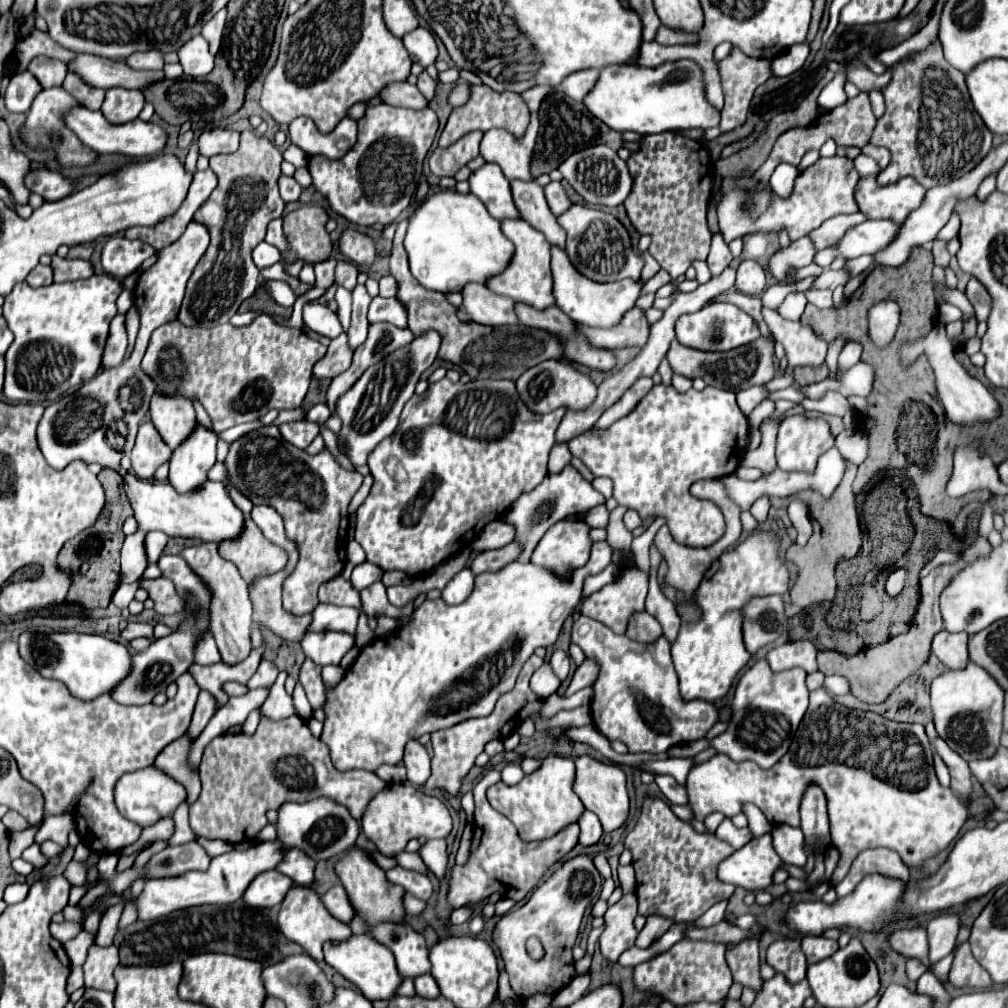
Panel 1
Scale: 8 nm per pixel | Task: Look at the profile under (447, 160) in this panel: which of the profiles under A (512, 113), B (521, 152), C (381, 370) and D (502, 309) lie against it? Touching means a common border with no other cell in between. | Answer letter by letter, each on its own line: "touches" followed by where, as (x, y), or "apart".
A: touches (461, 138)
B: touches (479, 144)
C: apart
D: apart

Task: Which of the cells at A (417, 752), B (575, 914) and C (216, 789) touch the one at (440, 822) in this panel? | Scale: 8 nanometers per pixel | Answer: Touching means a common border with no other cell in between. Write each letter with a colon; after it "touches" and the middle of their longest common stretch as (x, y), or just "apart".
A: touches (415, 785)
B: apart
C: touches (371, 799)

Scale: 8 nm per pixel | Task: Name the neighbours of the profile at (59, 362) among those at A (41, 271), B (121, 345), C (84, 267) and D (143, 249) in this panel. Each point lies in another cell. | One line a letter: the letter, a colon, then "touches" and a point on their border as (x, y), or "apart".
A: touches (37, 286)
B: touches (105, 341)
C: touches (73, 281)
D: touches (113, 276)

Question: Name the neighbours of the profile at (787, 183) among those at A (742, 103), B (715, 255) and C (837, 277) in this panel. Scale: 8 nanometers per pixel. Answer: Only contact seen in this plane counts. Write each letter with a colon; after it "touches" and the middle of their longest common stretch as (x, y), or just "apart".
A: apart
B: apart
C: apart

